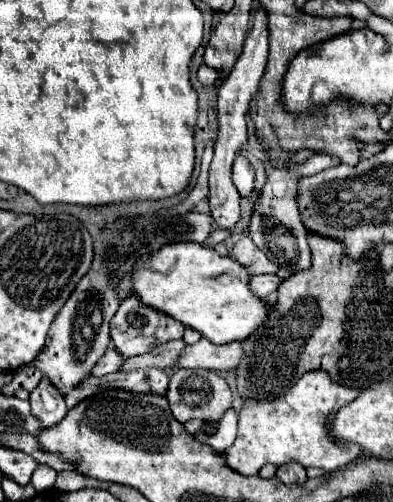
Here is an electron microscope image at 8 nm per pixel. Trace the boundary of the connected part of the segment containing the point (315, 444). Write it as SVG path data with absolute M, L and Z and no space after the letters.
M323 371L305 373L281 399L275 401L255 401L247 399L239 413L239 433L235 443L227 449L225 461L235 467L241 475L257 475L265 463L285 465L301 463L303 467L319 467L325 473L333 473L357 457L363 449L347 445L329 435L329 417L333 417L341 407L357 397L357 389L331 383L329 375Z

